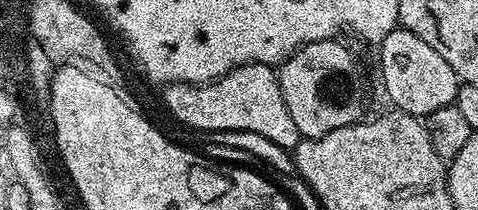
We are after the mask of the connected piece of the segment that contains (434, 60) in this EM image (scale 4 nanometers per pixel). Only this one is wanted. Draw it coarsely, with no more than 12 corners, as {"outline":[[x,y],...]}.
{"outline":[[413,31],[378,42],[383,89],[426,119],[455,103],[459,76]]}

